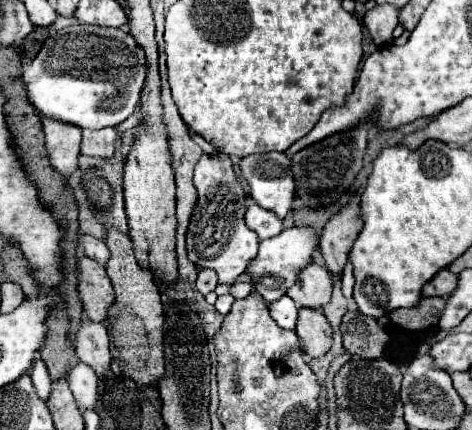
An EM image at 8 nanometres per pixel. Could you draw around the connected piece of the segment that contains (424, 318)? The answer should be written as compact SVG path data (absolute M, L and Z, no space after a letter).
M423 297L417 307L407 307L407 309L397 309L389 313L389 319L409 331L423 331L427 327L437 325L439 315L445 307L443 297Z

